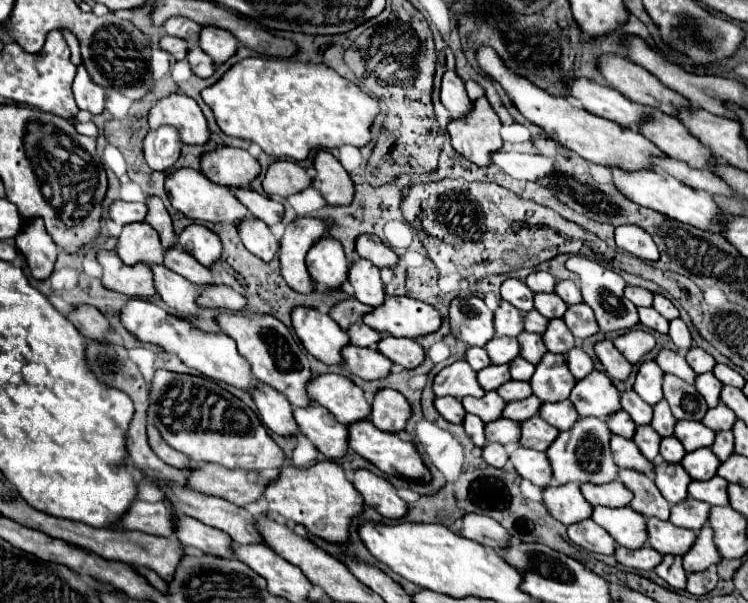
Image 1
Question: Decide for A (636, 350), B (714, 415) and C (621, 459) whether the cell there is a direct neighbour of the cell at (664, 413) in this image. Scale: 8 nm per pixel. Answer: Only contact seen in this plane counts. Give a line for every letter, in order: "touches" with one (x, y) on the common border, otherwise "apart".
A: apart
B: apart
C: apart

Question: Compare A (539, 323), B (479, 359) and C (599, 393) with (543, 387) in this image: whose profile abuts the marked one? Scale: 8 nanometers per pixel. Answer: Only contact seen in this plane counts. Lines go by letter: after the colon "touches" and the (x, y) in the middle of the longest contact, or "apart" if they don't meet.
A: apart
B: apart
C: touches (571, 390)

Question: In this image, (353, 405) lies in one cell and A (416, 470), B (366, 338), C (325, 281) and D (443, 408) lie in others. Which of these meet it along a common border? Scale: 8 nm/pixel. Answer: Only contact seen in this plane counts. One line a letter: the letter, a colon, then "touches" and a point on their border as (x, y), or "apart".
A: touches (359, 421)
B: apart
C: apart
D: apart

